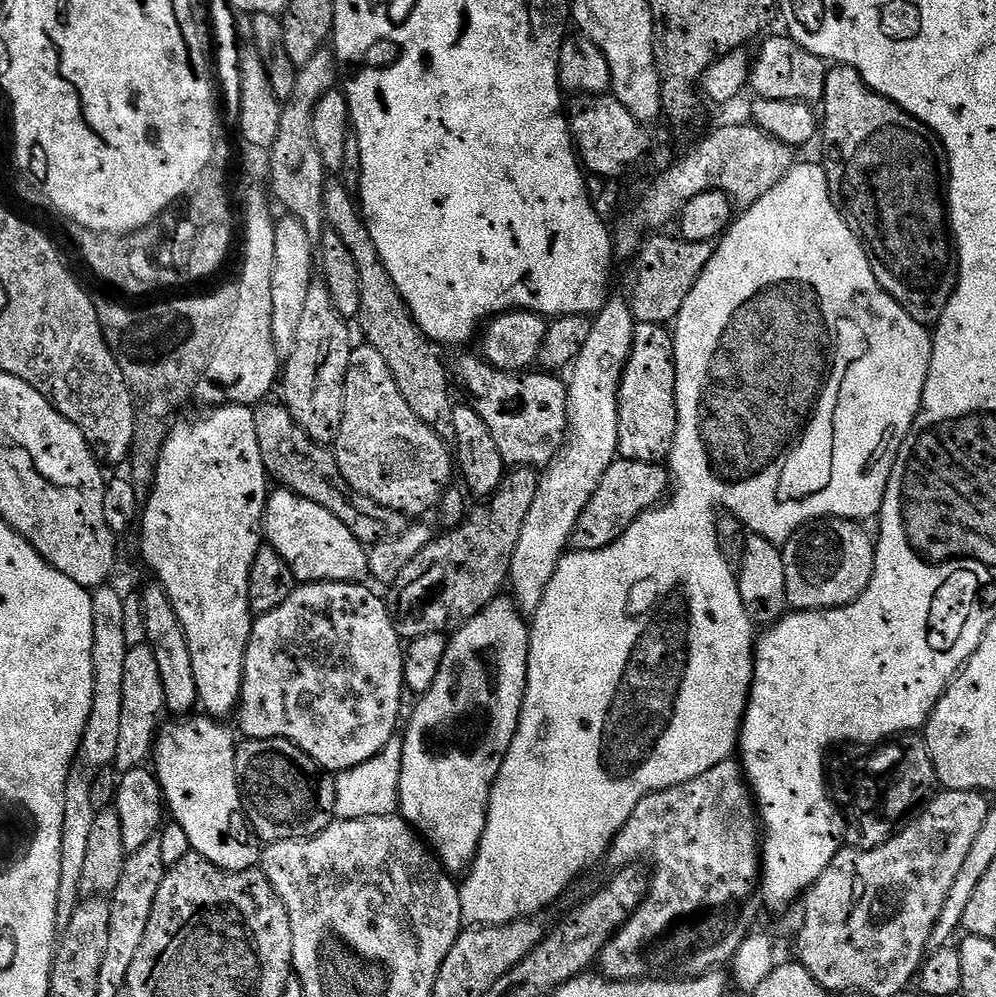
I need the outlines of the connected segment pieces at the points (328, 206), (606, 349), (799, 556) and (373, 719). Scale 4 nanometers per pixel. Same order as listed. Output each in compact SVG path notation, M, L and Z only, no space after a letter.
M325 183L324 219L327 227L336 232L338 238L342 238L342 242L346 242L346 250L349 251L350 258L353 260L354 266L358 266L358 286L360 287L358 323L360 323L361 330L364 331L363 339L374 350L378 350L378 354L382 354L382 358L386 358L386 366L390 366L390 374L394 374L394 382L398 382L398 390L402 390L402 398L406 398L410 410L414 410L414 414L418 414L418 418L422 422L426 422L426 426L430 426L430 430L434 430L434 434L438 434L445 442L455 441L454 414L452 413L454 400L452 400L452 388L448 385L448 380L450 381L449 365L446 360L444 364L443 358L436 353L437 345L429 340L424 335L424 331L416 325L408 303L402 298L398 286L394 286L394 278L390 278L382 258L378 254L378 246L374 246L374 238L370 238L370 230L364 224L364 218L360 215L360 209L353 193L351 196L340 184Z
M609 299L602 311L595 313L590 338L586 338L586 346L582 346L576 363L571 365L572 380L567 381L568 434L564 447L554 457L551 464L543 469L538 494L534 498L534 506L530 506L530 514L526 514L526 522L522 526L518 546L514 546L514 558L508 571L511 599L516 601L520 611L525 614L538 610L542 602L542 594L546 594L546 586L550 586L550 578L554 578L554 570L558 562L569 551L572 535L578 526L578 518L582 518L582 510L586 510L586 502L590 502L594 490L598 490L598 482L602 482L602 474L606 474L608 467L618 458L616 447L618 446L620 379L632 349L636 326L631 303L627 299Z
M830 516L813 520L799 528L783 545L786 566L786 594L796 610L841 608L854 602L866 590L876 565L873 537L863 532L855 520L839 520Z
M304 582L301 583L274 610L265 612L255 617L252 633L248 639L248 649L244 659L244 681L240 691L240 703L238 705L238 717L240 716L240 728L243 735L249 740L288 740L291 744L297 744L307 756L314 758L324 767L329 774L348 772L356 768L362 762L374 758L397 735L396 723L400 720L400 703L406 697L406 685L404 683L404 653L405 645L396 632L396 624L392 621L391 611L382 595L375 596L365 585L360 582Z

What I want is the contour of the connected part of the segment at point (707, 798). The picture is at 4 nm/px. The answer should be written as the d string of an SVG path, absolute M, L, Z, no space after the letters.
M739 759L723 760L714 770L706 770L706 774L690 778L690 782L644 796L642 802L634 806L630 822L622 826L608 847L606 860L613 864L613 869L619 870L639 865L640 856L652 860L648 896L601 950L599 971L610 980L687 980L727 965L753 931L752 923L762 909L762 828L758 823L756 801Z

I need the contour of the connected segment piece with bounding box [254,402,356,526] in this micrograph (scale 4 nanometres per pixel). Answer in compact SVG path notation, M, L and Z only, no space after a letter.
M268 403L255 405L254 430L258 434L258 450L262 450L262 462L269 477L277 485L330 510L332 520L342 526L342 514L346 514L346 510L356 510L356 491L350 482L346 482L335 455L325 445L316 444L310 434L306 434L306 430L294 422L290 410L283 403Z

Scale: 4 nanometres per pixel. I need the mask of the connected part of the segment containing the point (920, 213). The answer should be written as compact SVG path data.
M849 64L829 67L822 107L822 167L834 206L845 208L854 221L874 270L874 278L878 278L882 290L886 290L892 300L897 300L914 318L914 322L935 326L956 288L958 275L958 260L946 219L946 200L942 195L946 172L942 167L936 136L921 120L867 88L858 70Z

